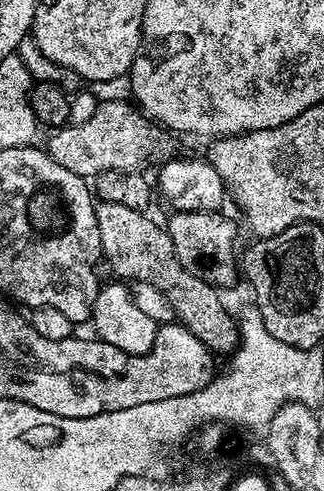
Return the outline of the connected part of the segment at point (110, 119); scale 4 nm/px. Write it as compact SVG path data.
M104 100L97 103L94 115L81 124L69 123L57 128L46 143L46 150L66 170L85 178L101 176L103 172L118 170L131 172L143 169L151 156L156 156L163 146L161 129L149 120L135 103L124 100Z

